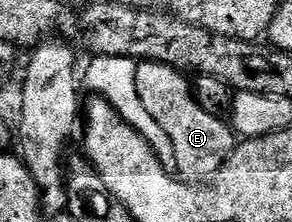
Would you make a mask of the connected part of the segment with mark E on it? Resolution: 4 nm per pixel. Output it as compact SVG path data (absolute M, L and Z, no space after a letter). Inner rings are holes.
M140 62L136 67L138 96L146 112L158 120L158 128L166 132L174 148L174 166L180 169L179 177L200 184L211 179L223 166L224 159L232 153L238 138L223 117L206 112L197 104L193 87L184 78L187 77L181 71L161 62Z

